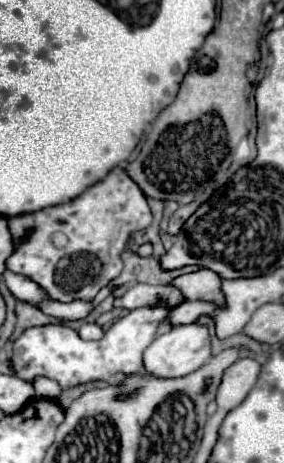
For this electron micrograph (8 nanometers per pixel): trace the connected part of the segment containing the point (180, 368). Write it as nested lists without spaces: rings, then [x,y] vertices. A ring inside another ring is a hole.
[[[202,323],[174,325],[168,333],[158,335],[152,341],[152,345],[144,351],[144,367],[146,373],[154,377],[184,377],[202,367],[210,357],[212,357],[212,345],[206,325]]]

